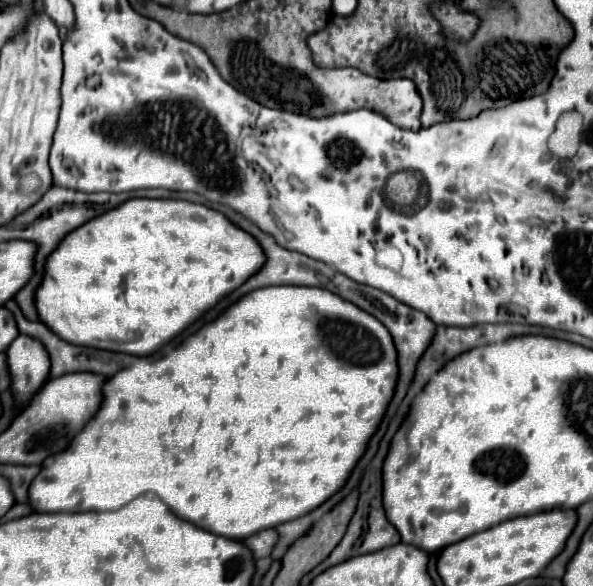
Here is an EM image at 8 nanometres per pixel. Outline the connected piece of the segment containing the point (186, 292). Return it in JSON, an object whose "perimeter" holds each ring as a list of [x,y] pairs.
{"perimeter":[[[130,199],[122,203],[118,209],[112,209],[110,213],[104,213],[84,223],[82,227],[68,233],[64,241],[60,241],[56,251],[46,261],[44,281],[36,291],[36,309],[42,323],[46,323],[56,335],[66,339],[68,343],[108,349],[118,353],[130,353],[130,355],[152,355],[158,349],[162,349],[168,341],[178,337],[192,323],[196,323],[206,311],[216,307],[224,297],[228,297],[232,291],[244,285],[252,277],[252,273],[258,273],[258,269],[262,269],[262,261],[266,261],[266,257],[262,257],[262,249],[258,249],[258,243],[254,241],[254,237],[250,237],[244,229],[238,229],[228,217],[222,217],[222,213],[202,203],[190,203],[180,199]]]}

